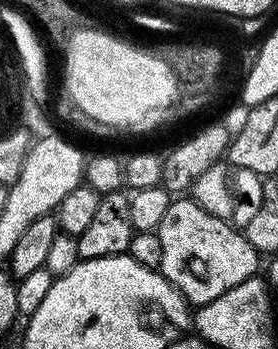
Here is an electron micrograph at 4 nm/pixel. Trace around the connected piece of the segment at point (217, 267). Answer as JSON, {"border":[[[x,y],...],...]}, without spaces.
{"border":[[[194,198],[172,199],[161,226],[157,229],[161,238],[161,271],[188,304],[198,306],[221,298],[225,290],[241,286],[250,276],[260,271],[261,254],[222,216],[209,214]]]}

